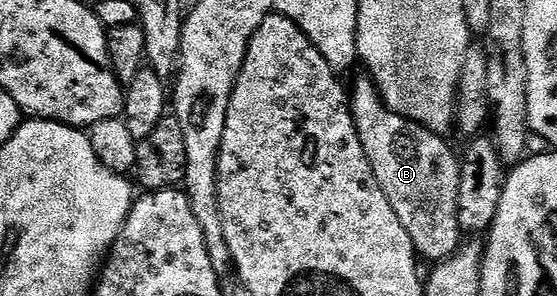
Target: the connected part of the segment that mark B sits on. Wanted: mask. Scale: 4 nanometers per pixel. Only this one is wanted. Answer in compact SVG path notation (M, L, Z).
M367 74L351 90L350 106L360 144L391 208L403 223L422 259L445 261L463 242L458 198L461 165L445 137L394 112L382 100L375 80Z

